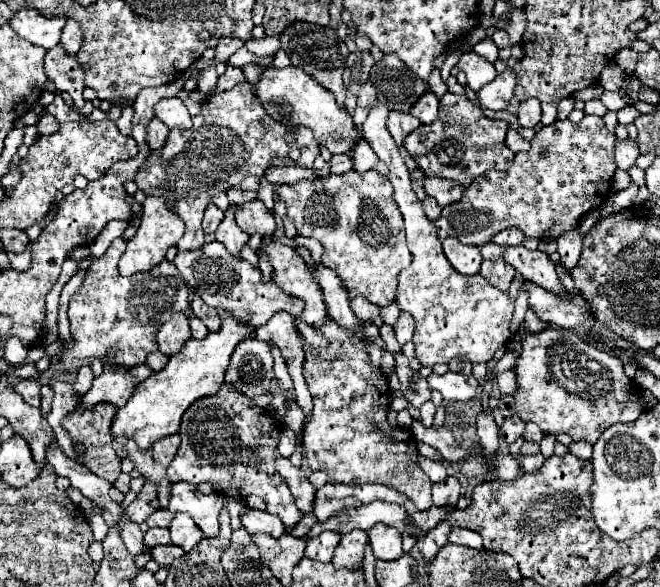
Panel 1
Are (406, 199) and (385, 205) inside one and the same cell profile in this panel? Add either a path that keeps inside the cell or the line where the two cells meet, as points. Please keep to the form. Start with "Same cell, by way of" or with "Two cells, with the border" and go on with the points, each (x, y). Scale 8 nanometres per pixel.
Two cells, with the border (388, 175), (394, 190), (396, 206), (399, 206), (400, 214), (402, 214), (404, 219), (406, 244), (412, 253), (411, 264), (399, 273), (398, 284)

